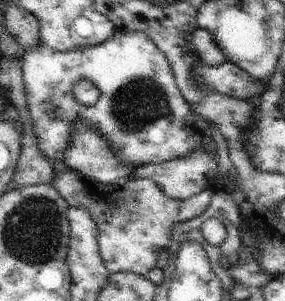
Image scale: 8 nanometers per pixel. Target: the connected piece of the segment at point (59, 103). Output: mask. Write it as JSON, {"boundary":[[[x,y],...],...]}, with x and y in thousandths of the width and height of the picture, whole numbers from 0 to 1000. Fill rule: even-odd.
{"boundary":[[[404,100],[404,110],[375,126],[358,146],[288,163],[284,169],[193,169],[168,159],[161,150],[133,150],[130,156],[95,166],[77,196],[77,233],[81,233],[81,286],[88,292],[91,332],[105,369],[112,405],[119,409],[123,449],[133,455],[140,498],[151,515],[161,515],[179,538],[182,528],[218,528],[228,508],[232,488],[242,475],[242,452],[253,449],[256,425],[274,409],[323,409],[344,432],[347,449],[361,452],[361,462],[375,465],[375,475],[389,478],[389,502],[432,538],[463,542],[481,555],[516,548],[519,542],[558,542],[568,535],[600,535],[604,528],[625,528],[632,522],[653,525],[681,502],[695,495],[733,495],[737,502],[758,502],[758,472],[744,455],[744,432],[730,419],[730,405],[716,399],[695,375],[684,375],[670,352],[653,339],[642,322],[635,299],[614,269],[614,252],[596,213],[596,203],[582,193],[582,183],[561,156],[509,110],[498,103],[456,103],[442,106],[432,100]],[[281,262],[319,266],[354,306],[347,329],[323,352],[295,352],[277,342],[263,319],[253,316],[253,292],[260,292]]]}

